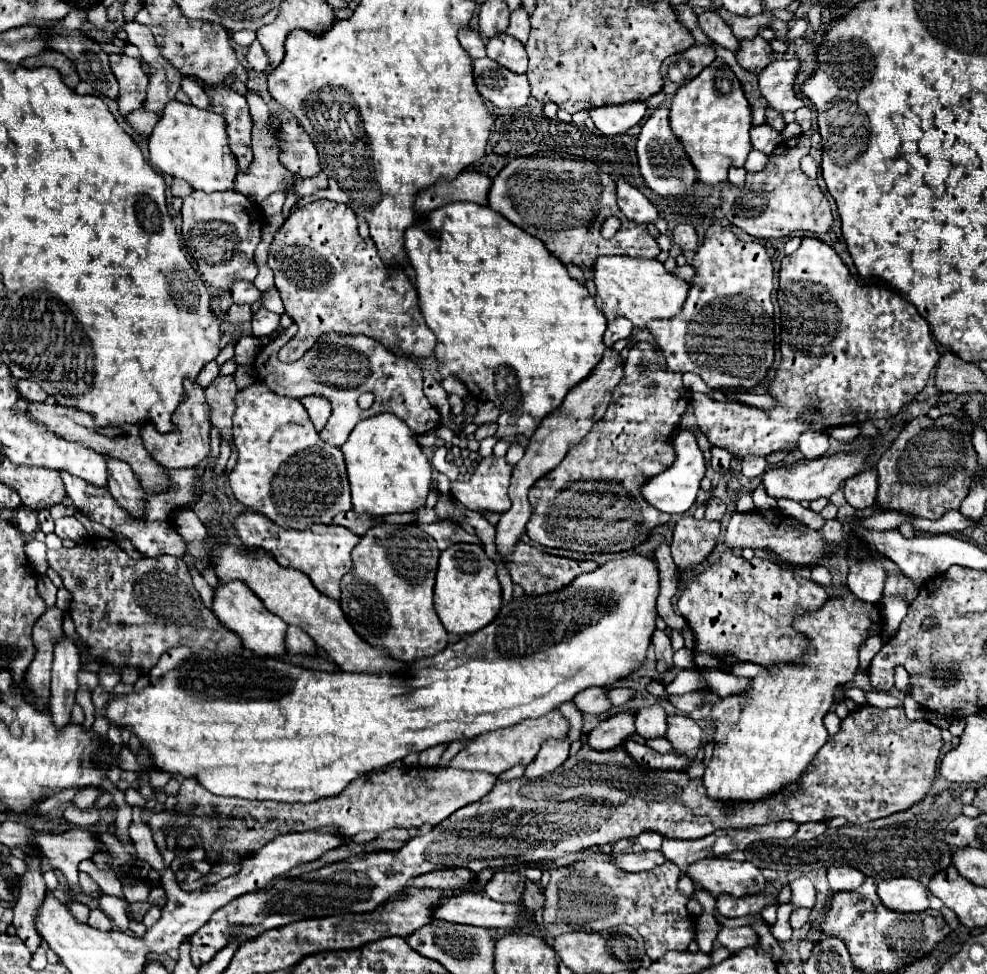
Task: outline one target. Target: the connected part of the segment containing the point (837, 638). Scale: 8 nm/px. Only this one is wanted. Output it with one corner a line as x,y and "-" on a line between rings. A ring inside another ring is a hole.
849,593
845,597
829,597
829,601
819,611
797,617
795,629
801,631
811,645
799,669
771,667
763,675
757,675
743,695
717,699
713,703
713,719
717,725
715,751
713,761
705,769
703,785
707,795
715,801
755,803
799,783
799,779
805,775
805,769
811,765
823,743
827,743
829,739
829,733
823,725
823,717
833,703
835,687
839,683
853,681
859,667
859,647
869,635
881,633
883,619
879,605
861,601

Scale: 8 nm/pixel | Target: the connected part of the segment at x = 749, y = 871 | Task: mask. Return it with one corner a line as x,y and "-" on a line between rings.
701,859
689,865
687,875
695,881
695,889
707,889
713,897
729,893
733,897
757,895
765,891
765,877
759,867
749,861

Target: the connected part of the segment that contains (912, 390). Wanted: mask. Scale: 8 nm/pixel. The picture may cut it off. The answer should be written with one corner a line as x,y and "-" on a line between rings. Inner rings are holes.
805,237
793,255
781,259
777,301
781,307
783,361
775,381
769,385
769,393
779,405
765,411
735,401
713,401
705,393
693,393
691,399
701,433
711,445
727,449
737,459
749,455
767,457
779,449
793,449
799,435
809,429
825,431
835,425
859,425
869,419
891,417
921,393
941,357
931,327
915,305
891,289
859,283
835,249
819,239

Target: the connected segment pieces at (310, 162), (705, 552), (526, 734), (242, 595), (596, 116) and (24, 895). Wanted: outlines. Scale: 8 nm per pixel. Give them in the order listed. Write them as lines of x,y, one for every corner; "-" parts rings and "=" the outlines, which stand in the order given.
285,125
279,159
281,165
303,177
319,173
319,157
315,145
301,125
=
681,515
673,527
671,555
677,567
703,563
719,541
721,523
709,519
695,519
693,515
=
555,709
539,719
525,719
517,725
489,731
487,735
479,735
479,739
473,739
465,749
461,749
451,761
449,767
463,769
463,771
487,771
493,775
499,775
501,771
513,767
513,765
527,765
535,759
539,753
539,747
543,741
551,739
565,739
569,733
569,721
=
239,579
231,581
231,583
219,583
213,589
213,613
227,623
227,627
231,631
235,631
241,641
243,647
251,647
251,651
259,653
259,655
285,655
285,631
287,631
287,623
281,621
277,615
273,615
263,601
=
623,103
623,105
603,105
589,111
595,127
603,135
627,133
645,115
645,103
=
29,855
29,871
21,877
21,887
19,887
19,899
13,907
15,917
13,925
17,929
17,935
23,939
23,943
35,953
35,949
41,945
41,935
35,931
35,915
39,915
39,903
43,901
43,895
47,893
43,875
39,871
39,857

